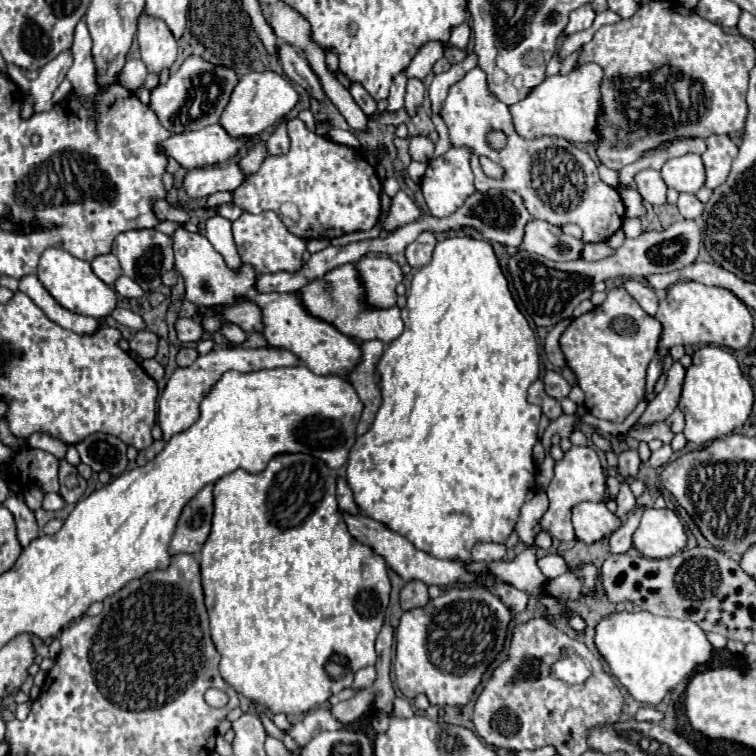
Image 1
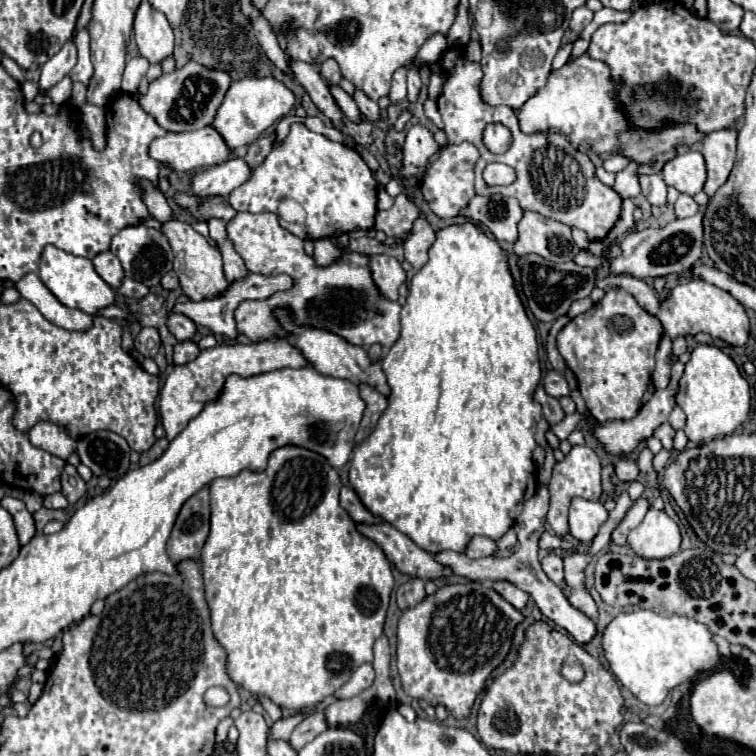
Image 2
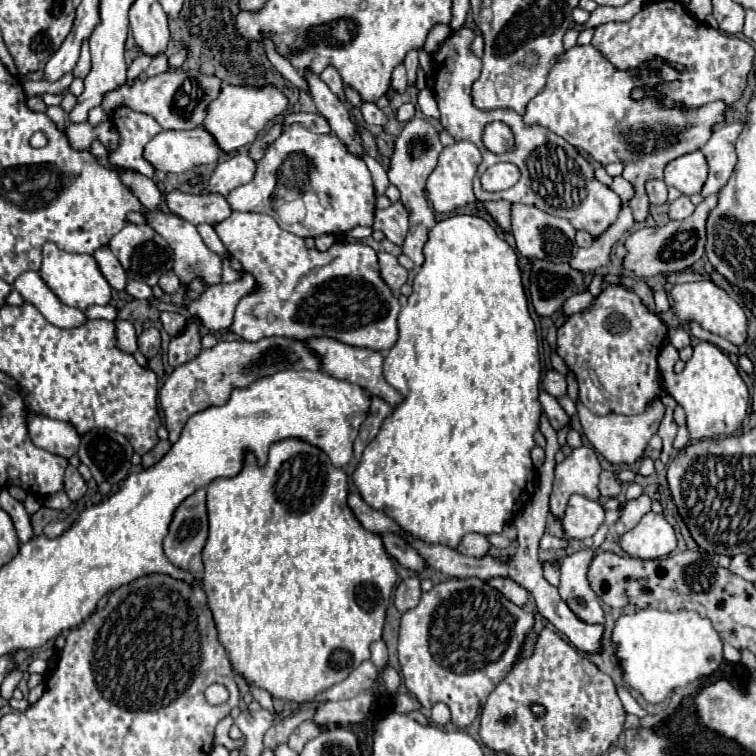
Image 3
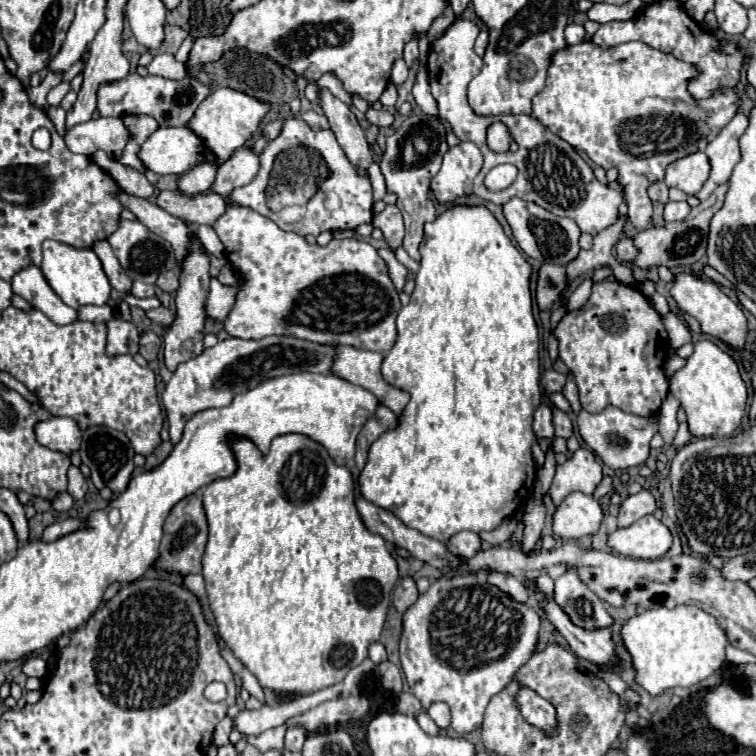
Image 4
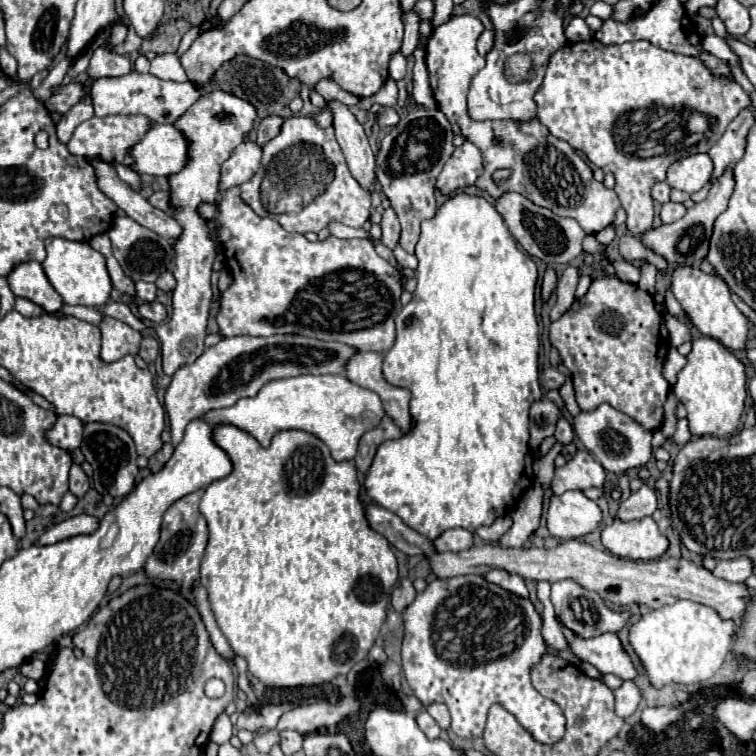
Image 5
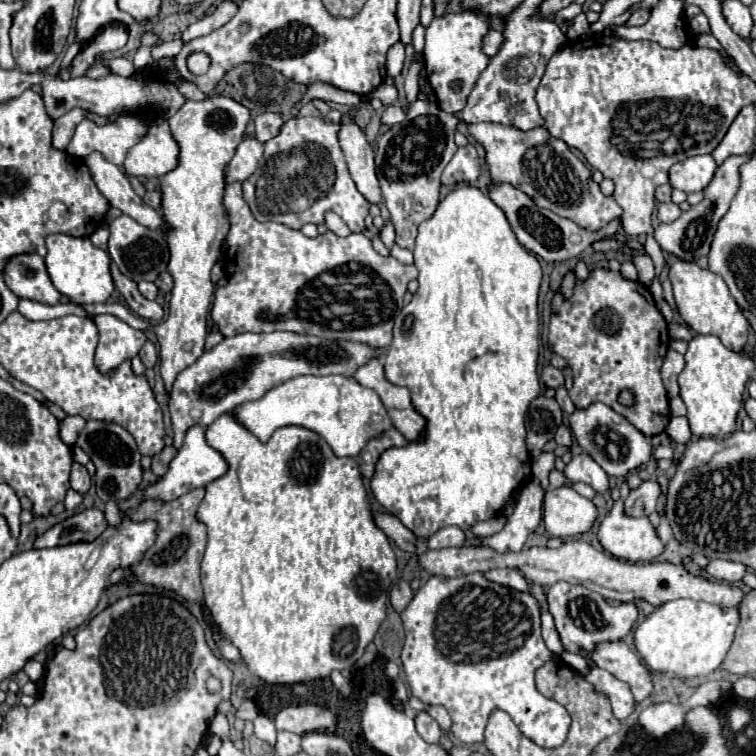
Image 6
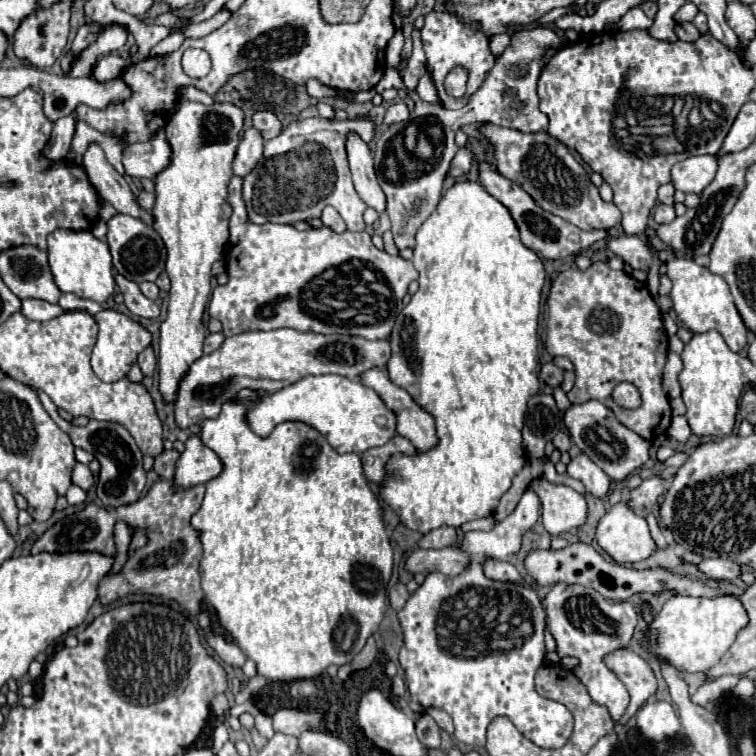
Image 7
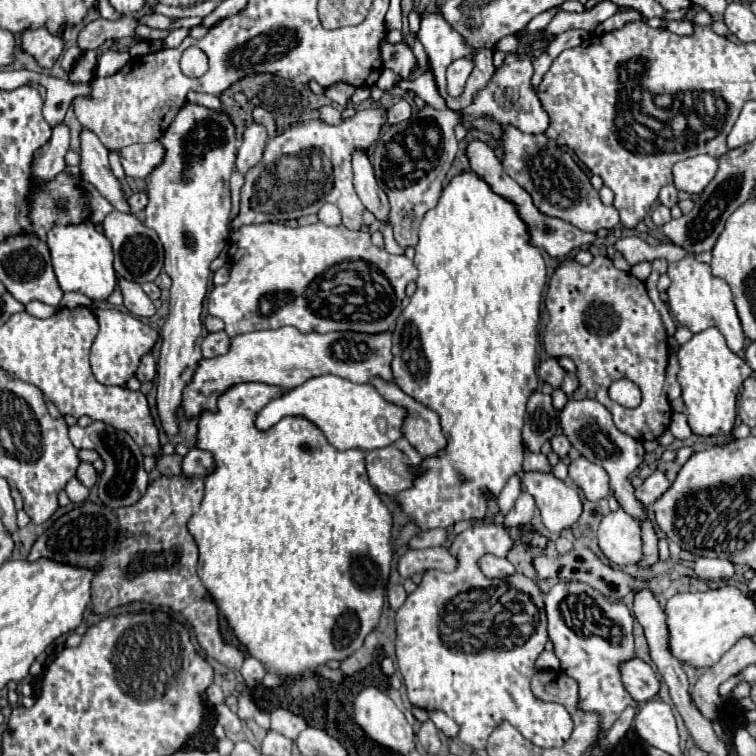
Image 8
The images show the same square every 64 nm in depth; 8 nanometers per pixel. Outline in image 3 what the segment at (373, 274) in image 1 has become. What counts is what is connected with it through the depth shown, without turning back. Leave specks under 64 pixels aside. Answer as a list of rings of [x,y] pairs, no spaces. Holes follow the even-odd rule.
[[[378,252],[378,264],[380,264],[380,276],[384,276],[384,282],[390,286],[392,294],[400,296],[400,286],[406,282],[406,268],[398,264],[398,258],[386,252]]]

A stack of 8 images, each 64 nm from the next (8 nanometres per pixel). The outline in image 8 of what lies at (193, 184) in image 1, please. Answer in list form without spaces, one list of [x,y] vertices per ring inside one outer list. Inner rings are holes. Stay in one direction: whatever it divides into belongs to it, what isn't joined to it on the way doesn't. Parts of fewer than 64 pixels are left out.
[[[252,124],[246,128],[242,148],[238,148],[238,154],[236,154],[236,170],[240,174],[246,174],[252,166],[256,166],[262,160],[262,150],[266,142],[268,142],[268,136],[264,126]]]

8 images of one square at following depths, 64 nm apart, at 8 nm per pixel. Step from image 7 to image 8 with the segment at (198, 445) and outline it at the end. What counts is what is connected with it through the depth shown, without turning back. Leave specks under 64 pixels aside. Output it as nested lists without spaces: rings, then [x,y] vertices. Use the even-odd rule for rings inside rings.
[[[190,448],[188,454],[182,460],[182,474],[188,478],[206,478],[208,474],[214,472],[214,458],[210,452],[200,450],[200,448]]]

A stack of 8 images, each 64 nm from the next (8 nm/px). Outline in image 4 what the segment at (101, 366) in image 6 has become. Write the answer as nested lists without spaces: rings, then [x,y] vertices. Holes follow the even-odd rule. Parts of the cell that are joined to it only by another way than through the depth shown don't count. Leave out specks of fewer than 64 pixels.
[[[114,318],[108,322],[108,346],[106,352],[110,356],[120,356],[120,354],[136,354],[138,352],[138,330],[132,322]]]

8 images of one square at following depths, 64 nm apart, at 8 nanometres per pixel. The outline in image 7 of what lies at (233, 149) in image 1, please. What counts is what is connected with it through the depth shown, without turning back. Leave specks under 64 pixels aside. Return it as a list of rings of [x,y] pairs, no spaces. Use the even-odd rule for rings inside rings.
[[[160,128],[148,142],[130,144],[124,150],[124,170],[134,178],[154,178],[164,168],[168,168],[168,160],[172,158],[172,146],[164,136],[164,128]]]

